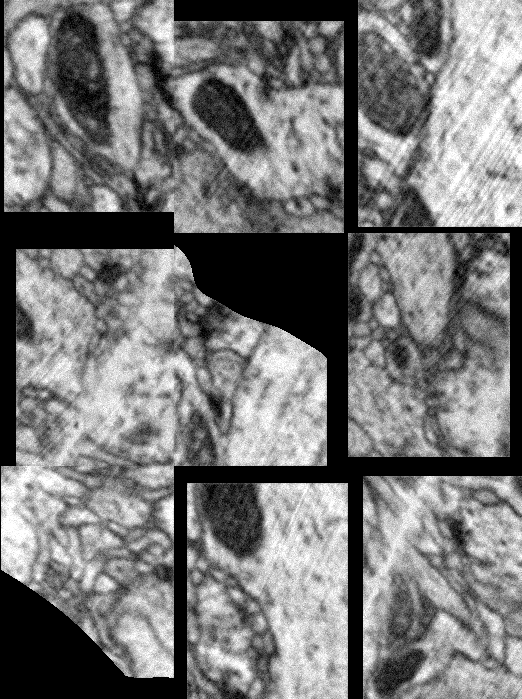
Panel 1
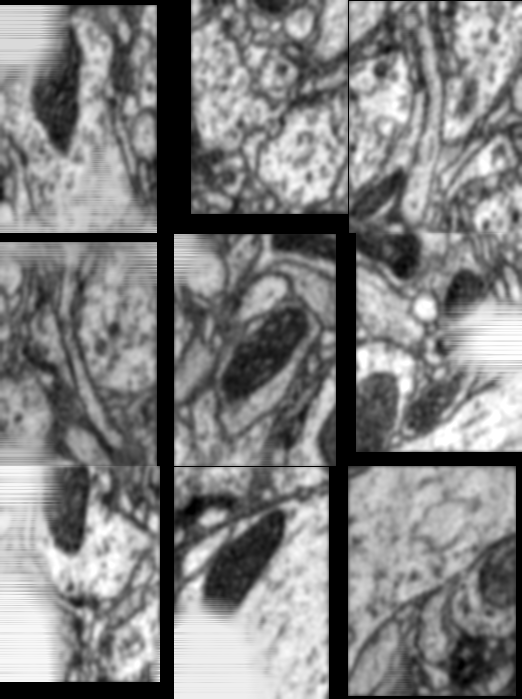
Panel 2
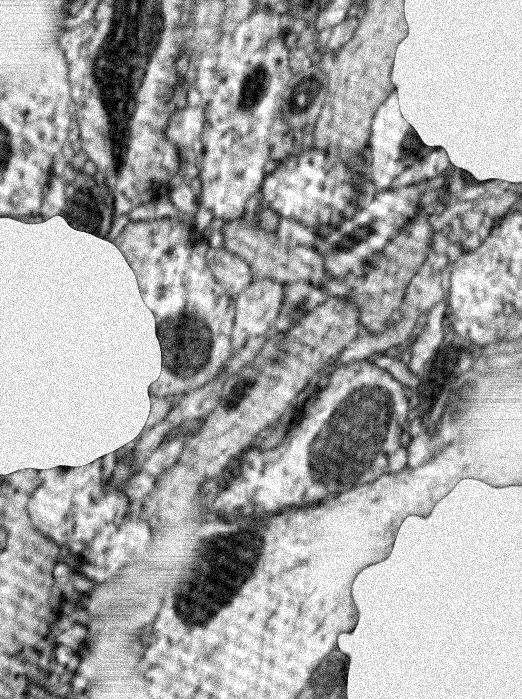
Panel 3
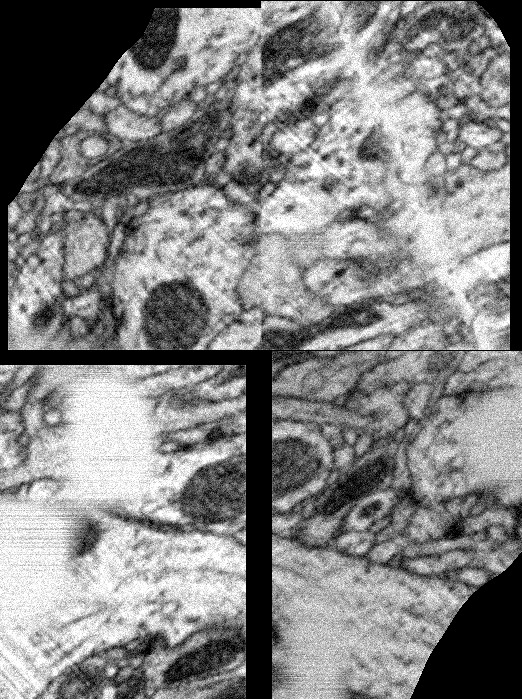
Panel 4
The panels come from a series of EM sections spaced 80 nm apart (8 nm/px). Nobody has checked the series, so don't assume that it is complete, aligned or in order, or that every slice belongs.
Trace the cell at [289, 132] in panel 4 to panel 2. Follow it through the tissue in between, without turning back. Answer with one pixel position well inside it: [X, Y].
[143, 136]

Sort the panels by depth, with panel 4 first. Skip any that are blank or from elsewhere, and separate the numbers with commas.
4, 3, 1, 2

